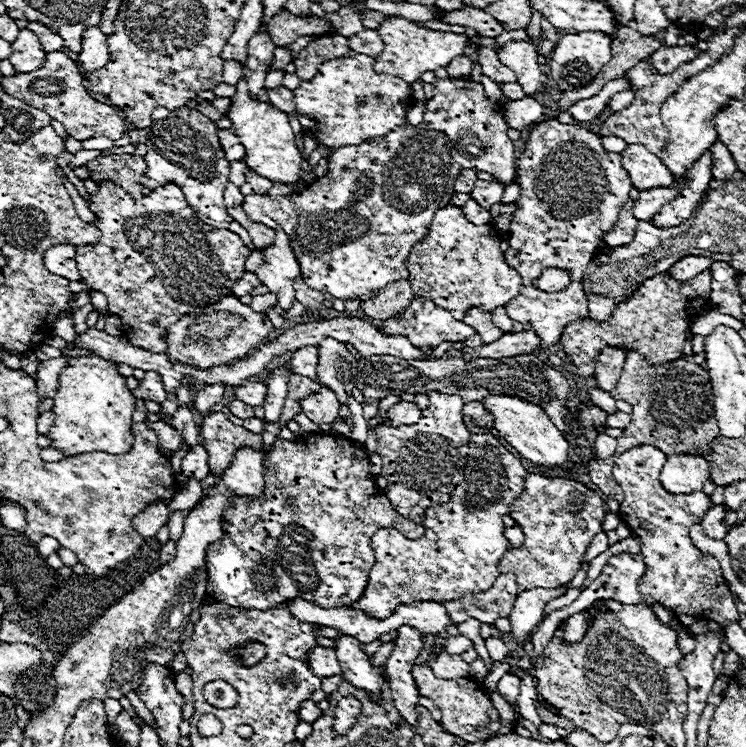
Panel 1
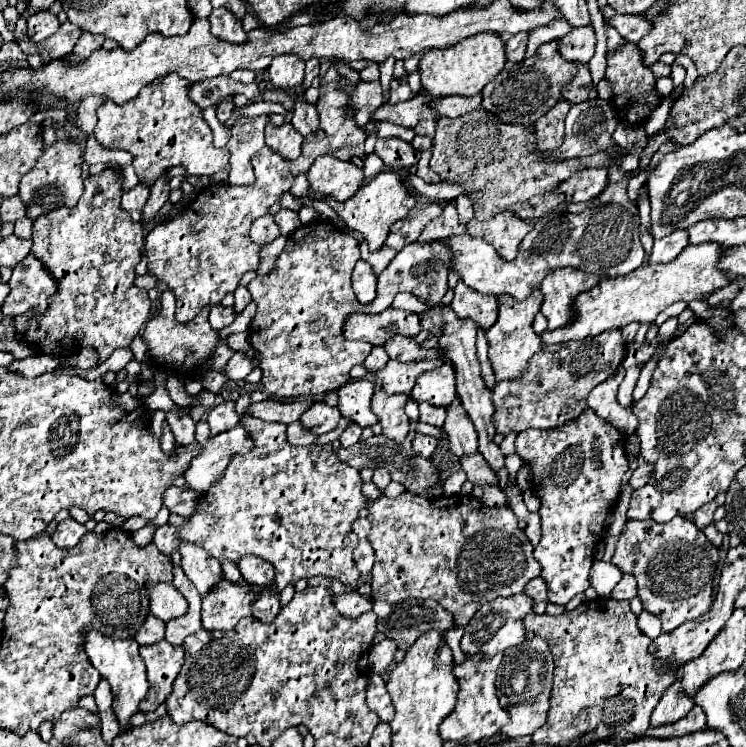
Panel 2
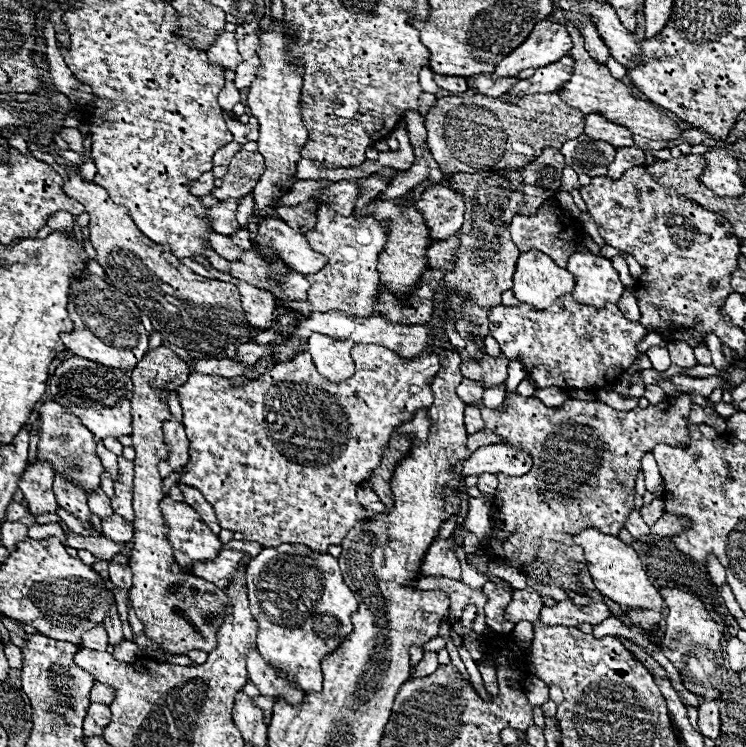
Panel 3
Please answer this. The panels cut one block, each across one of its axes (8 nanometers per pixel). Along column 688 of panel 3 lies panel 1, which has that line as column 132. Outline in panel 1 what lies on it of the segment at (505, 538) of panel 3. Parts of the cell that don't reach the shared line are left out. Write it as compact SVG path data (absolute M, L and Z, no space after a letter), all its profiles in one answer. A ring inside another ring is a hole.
M72 356L60 374L60 388L54 396L54 426L48 432L52 446L66 456L84 452L124 454L132 448L132 412L136 398L126 386L118 366L100 356Z

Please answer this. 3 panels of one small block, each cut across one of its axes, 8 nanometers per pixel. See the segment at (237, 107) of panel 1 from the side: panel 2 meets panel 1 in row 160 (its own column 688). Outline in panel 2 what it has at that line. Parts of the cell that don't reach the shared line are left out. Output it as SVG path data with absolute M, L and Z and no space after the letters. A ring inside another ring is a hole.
M698 244L686 246L678 258L666 264L648 264L626 276L616 276L610 280L600 280L594 288L580 292L572 302L572 322L558 330L542 332L544 346L548 344L566 344L570 340L582 340L586 336L598 336L604 330L624 328L630 322L648 322L652 324L656 316L674 302L690 302L700 294L714 292L730 284L726 272L718 270L718 260L722 254L720 244Z

